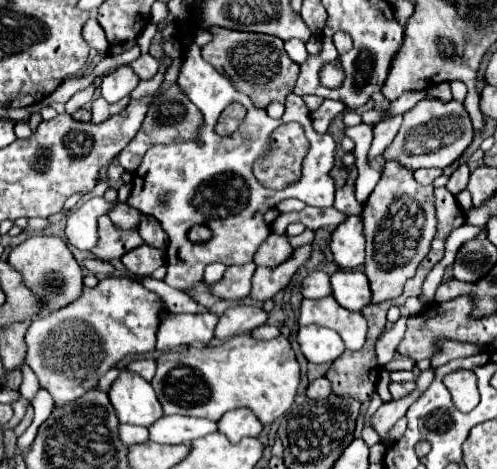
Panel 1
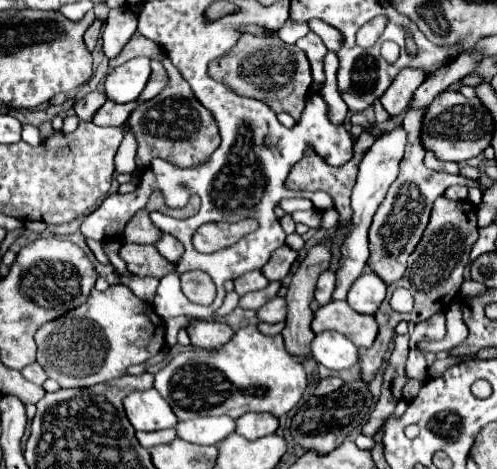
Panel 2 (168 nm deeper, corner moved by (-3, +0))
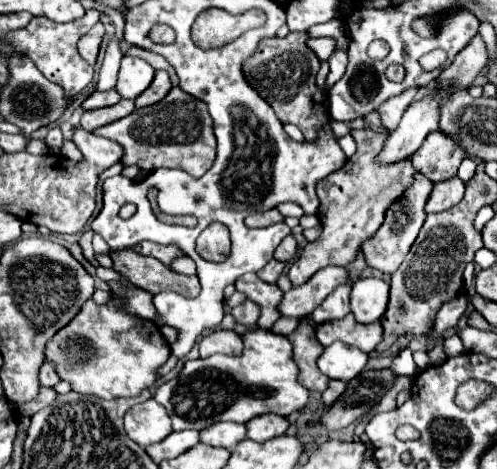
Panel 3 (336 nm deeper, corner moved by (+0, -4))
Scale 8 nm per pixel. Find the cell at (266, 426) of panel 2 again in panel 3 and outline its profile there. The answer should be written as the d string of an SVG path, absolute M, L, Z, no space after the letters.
M258 416L250 420L248 426L248 438L254 442L266 442L270 438L276 438L284 434L290 426L290 422L282 416Z

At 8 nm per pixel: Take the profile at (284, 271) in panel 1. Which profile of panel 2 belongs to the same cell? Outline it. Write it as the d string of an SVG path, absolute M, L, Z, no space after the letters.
M269 282L269 286L265 286L263 290L249 292L245 296L241 296L239 306L245 308L245 310L259 310L263 304L267 304L271 298L277 296L279 288L281 288L281 282Z

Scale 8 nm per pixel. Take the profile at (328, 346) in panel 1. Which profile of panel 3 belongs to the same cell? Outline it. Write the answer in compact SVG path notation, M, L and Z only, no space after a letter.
M334 342L324 350L324 354L318 360L318 368L322 374L334 380L350 382L354 376L358 376L368 362L368 354L354 346L346 346L342 342Z

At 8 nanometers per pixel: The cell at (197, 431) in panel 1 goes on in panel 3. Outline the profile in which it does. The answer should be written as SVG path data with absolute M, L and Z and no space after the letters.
M218 422L202 432L202 442L208 446L222 446L234 450L240 440L246 438L246 426L234 422Z

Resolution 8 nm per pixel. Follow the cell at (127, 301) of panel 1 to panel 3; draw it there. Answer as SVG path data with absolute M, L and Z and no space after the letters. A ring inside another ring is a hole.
M114 296L110 298L108 304L98 306L94 304L94 300L88 300L82 310L74 316L74 320L64 326L48 344L46 344L46 360L54 362L58 368L58 374L62 380L72 384L74 392L80 392L84 396L98 396L102 400L112 400L112 398L134 398L140 396L140 392L144 388L150 388L156 380L158 380L158 368L166 364L166 360L170 358L170 346L168 342L162 338L160 330L152 324L152 322L144 322L136 316L130 316L126 312L122 312L120 304L114 300ZM140 338L140 348L136 348L138 352L132 352L134 342Z

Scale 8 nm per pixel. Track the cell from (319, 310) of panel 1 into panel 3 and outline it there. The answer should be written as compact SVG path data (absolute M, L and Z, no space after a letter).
M352 314L324 322L322 326L316 326L316 336L324 346L330 346L332 342L344 342L348 346L356 346L362 352L370 354L376 344L382 340L382 324L360 324Z

